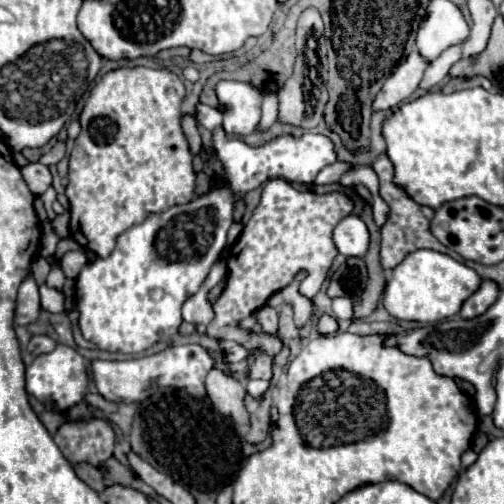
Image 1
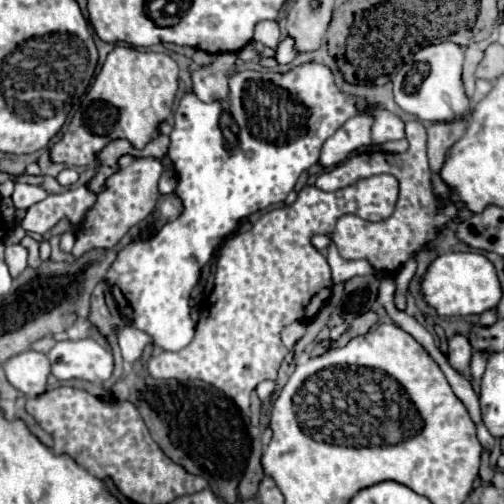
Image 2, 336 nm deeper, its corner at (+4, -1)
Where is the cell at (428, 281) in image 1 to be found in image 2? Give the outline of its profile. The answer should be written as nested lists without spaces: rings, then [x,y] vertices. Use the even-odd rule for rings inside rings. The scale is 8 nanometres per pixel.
[[[447,253],[437,257],[425,277],[423,277],[423,295],[429,305],[437,309],[439,315],[481,315],[487,309],[493,309],[501,301],[501,285],[495,273],[493,263],[481,253]]]

